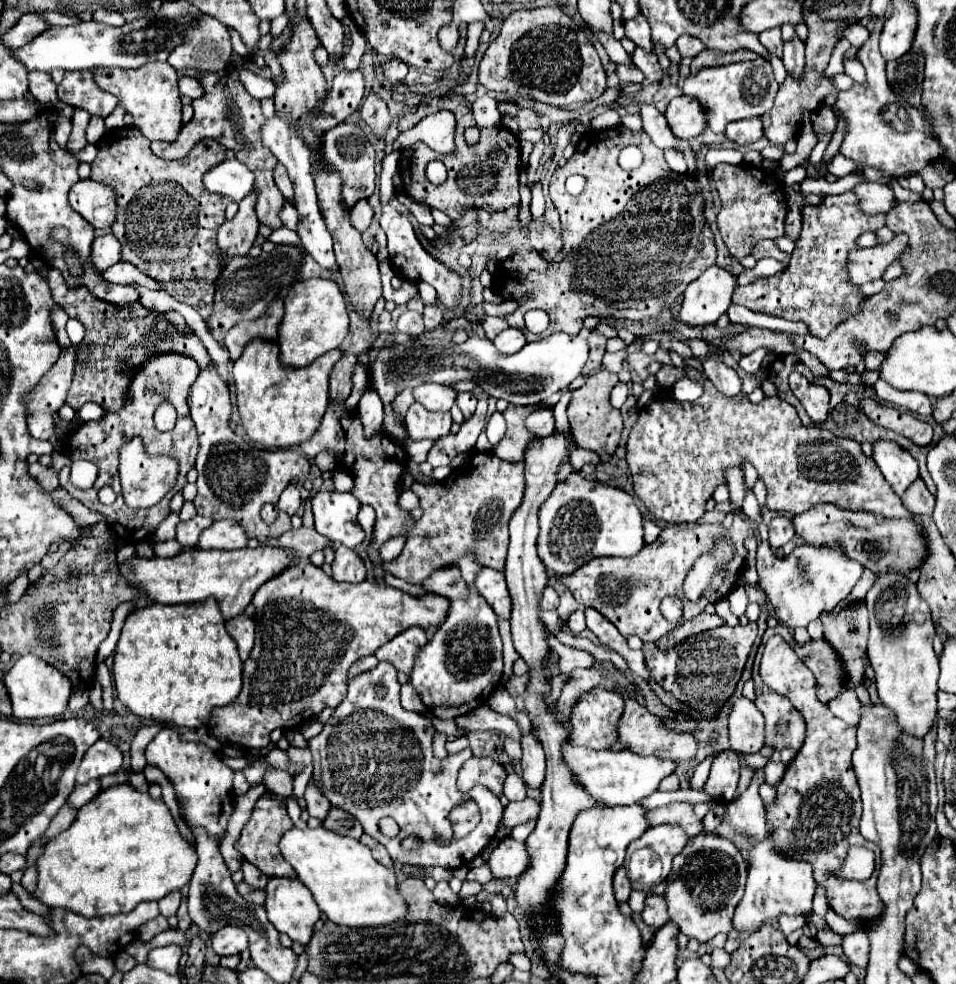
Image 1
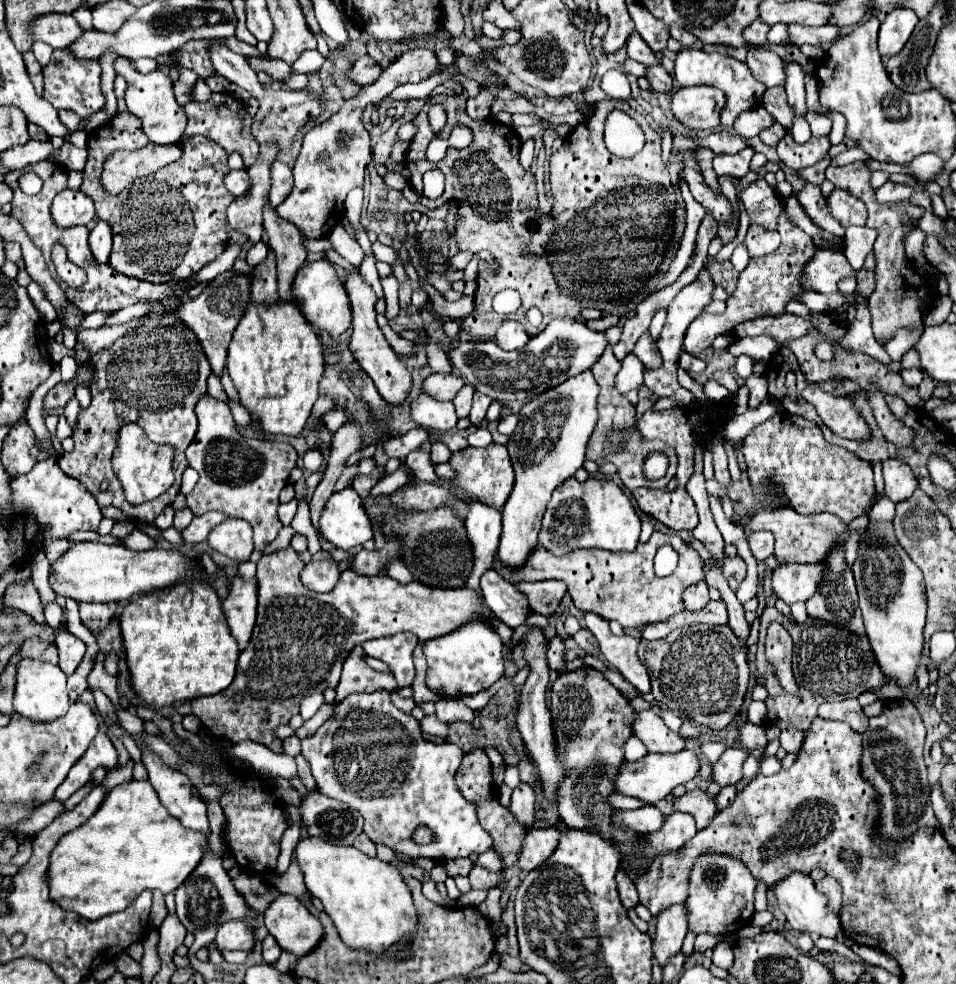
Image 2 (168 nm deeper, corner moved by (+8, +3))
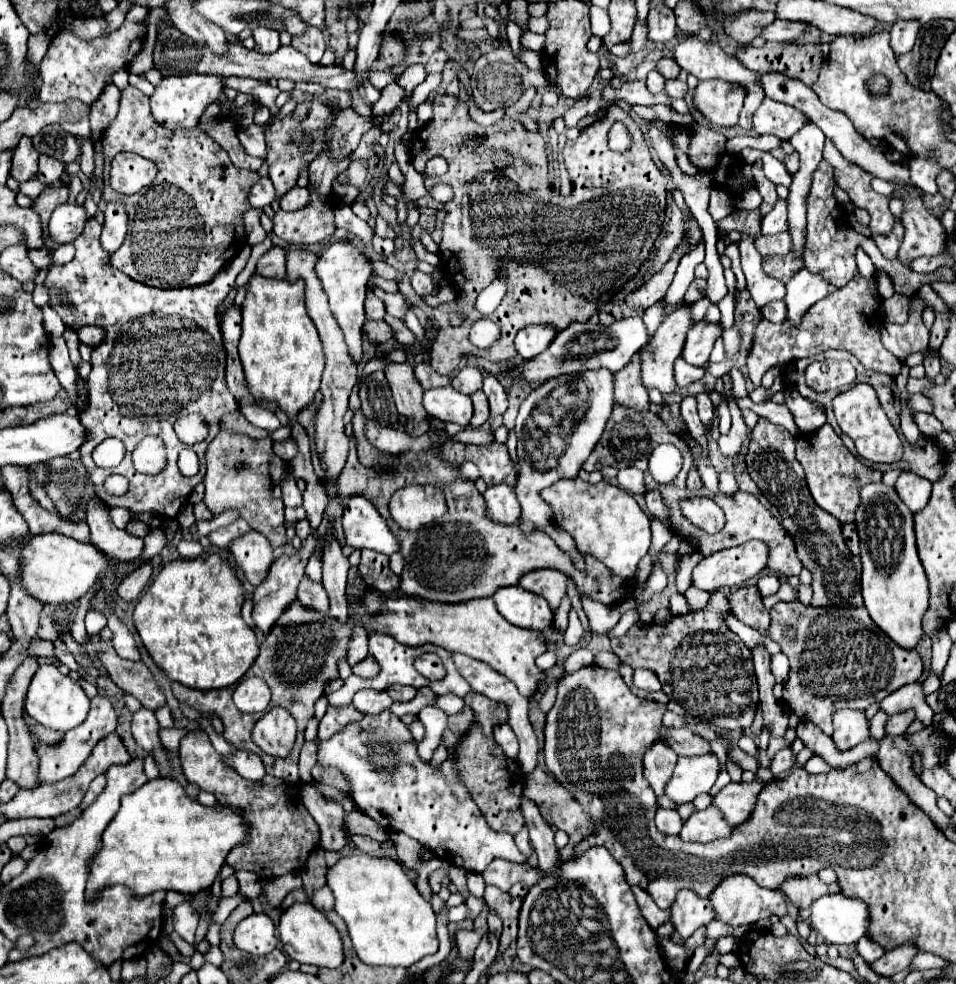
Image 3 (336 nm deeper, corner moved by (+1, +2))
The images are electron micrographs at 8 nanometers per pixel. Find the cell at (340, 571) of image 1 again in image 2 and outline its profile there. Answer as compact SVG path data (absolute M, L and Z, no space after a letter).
M321 560L321 562L309 562L305 564L301 572L301 582L307 590L313 592L331 592L339 580L339 568L333 560Z

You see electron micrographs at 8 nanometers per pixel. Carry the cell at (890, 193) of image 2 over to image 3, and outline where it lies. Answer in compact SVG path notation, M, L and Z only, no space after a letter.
M920 157L910 159L912 185L926 191L928 195L938 193L938 187L936 187L936 175L938 173L940 173L940 165L936 165L934 161L922 161Z

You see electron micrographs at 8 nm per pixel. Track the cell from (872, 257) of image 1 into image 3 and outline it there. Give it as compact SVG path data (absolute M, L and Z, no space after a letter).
M806 267L800 269L790 283L786 285L788 295L786 295L786 305L788 305L788 321L798 323L800 317L820 299L828 295L830 281L824 279L818 273L810 273Z

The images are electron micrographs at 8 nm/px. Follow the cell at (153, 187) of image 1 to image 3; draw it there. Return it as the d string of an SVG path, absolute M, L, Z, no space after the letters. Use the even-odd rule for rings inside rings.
M128 87L122 91L120 99L120 111L118 117L108 125L108 129L102 133L102 149L104 149L104 189L102 199L106 203L122 203L128 213L128 233L122 243L122 247L110 257L110 263L132 277L134 281L140 281L150 287L160 289L176 289L186 285L202 285L214 277L236 253L238 253L238 233L242 231L242 213L250 209L248 203L248 189L258 181L258 173L238 169L228 153L206 133L202 133L198 127L184 129L184 131L166 131L160 129L160 125L154 121L150 113L148 97ZM120 151L132 151L138 155L144 155L148 159L154 159L158 163L158 179L156 185L150 187L146 193L136 193L134 197L116 197L114 189L110 189L108 183L108 167L116 153Z

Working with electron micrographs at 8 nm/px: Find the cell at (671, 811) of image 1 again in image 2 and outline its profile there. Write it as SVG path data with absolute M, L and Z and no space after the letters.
M691 790L675 800L675 810L691 814L697 822L697 828L703 830L715 818L717 804L715 804L715 798L711 798L705 790Z

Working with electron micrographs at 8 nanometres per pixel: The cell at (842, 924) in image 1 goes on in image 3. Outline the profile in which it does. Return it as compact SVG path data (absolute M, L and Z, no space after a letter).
M810 875L810 877L792 877L790 881L786 881L786 885L782 885L782 893L786 893L786 897L798 907L798 909L806 909L808 907L808 895L810 897L818 897L824 893L838 893L840 885L832 883L826 885L818 879L818 875Z

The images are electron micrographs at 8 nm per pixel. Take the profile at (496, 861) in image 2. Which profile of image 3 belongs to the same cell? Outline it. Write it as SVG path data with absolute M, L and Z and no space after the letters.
M526 827L518 835L514 835L514 841L516 841L518 851L524 853L524 857L530 857L532 855L532 847L530 847L530 839L528 839L528 829Z

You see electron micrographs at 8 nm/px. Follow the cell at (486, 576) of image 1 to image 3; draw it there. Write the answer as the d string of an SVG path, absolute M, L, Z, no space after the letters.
M520 585L500 587L492 597L500 615L516 627L542 631L552 623L554 613L548 607L548 601L522 589Z

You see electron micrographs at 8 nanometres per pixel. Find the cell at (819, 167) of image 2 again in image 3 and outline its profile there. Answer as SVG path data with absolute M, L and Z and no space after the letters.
M824 159L820 161L818 169L812 175L810 193L806 197L808 209L808 237L806 237L806 251L804 251L804 265L812 273L824 275L832 281L834 287L844 287L856 273L856 257L854 251L858 247L858 233L850 227L848 215L842 211L838 201L834 199L834 169Z

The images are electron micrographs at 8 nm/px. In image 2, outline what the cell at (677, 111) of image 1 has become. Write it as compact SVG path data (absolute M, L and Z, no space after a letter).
M689 86L673 94L671 110L689 130L711 130L719 126L725 96L711 86Z

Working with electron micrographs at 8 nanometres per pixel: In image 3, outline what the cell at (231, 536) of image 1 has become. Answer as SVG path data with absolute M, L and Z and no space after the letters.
M248 531L240 537L236 537L228 551L234 555L236 565L244 571L244 577L248 583L258 585L262 577L266 577L266 569L272 565L272 547L266 541L266 537L258 531Z

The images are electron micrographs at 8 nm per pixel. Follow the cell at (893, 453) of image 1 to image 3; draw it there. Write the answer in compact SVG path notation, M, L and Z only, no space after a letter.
M902 471L896 481L896 493L912 513L926 507L926 503L930 499L930 489L932 489L930 481L922 479L910 471Z

